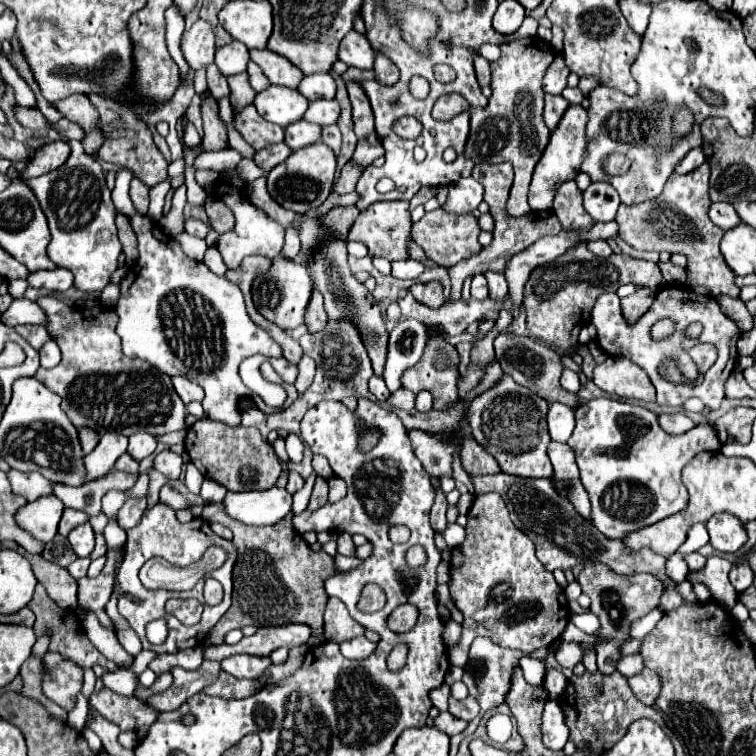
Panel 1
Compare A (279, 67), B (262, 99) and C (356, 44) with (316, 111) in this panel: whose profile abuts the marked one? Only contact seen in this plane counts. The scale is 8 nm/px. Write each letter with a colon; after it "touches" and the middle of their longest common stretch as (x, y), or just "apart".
A: apart
B: touches (305, 110)
C: apart

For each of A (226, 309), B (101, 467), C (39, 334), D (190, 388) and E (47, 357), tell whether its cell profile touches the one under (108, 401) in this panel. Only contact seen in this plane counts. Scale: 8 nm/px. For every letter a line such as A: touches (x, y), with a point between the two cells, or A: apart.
A: touches (134, 357)
B: touches (115, 433)
C: touches (48, 333)
D: touches (177, 392)
E: touches (60, 356)

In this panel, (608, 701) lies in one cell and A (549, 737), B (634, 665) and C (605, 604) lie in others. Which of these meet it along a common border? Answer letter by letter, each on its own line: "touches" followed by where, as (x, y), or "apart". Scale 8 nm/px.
A: touches (565, 717)
B: touches (621, 674)
C: touches (606, 673)

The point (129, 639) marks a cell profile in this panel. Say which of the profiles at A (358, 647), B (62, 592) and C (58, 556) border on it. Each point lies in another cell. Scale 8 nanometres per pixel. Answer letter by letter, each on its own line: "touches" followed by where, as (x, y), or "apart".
A: apart
B: apart
C: apart

